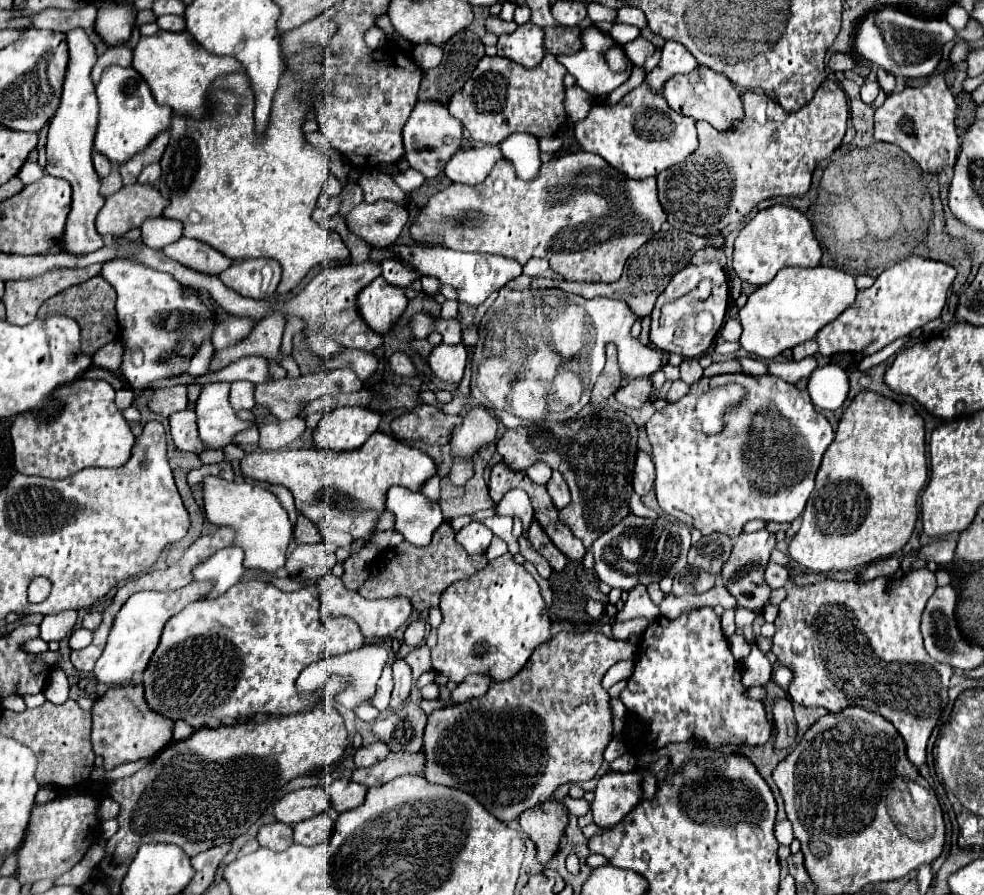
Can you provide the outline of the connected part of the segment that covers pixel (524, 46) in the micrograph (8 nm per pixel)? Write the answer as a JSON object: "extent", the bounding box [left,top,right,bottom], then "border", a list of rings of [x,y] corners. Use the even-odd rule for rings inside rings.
{"extent":[497,23,545,67],"border":[[[523,23],[509,35],[499,35],[497,55],[509,57],[523,67],[535,67],[545,55],[545,31],[539,25]]]}

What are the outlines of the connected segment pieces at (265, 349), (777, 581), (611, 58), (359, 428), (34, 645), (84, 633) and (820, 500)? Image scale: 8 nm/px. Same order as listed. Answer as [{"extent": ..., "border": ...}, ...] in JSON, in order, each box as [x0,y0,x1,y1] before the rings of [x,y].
[{"extent":[209,313,286,373],"border":[[[275,313],[275,315],[256,323],[253,331],[241,343],[225,349],[213,357],[209,373],[219,371],[219,369],[227,367],[229,363],[233,363],[241,357],[247,357],[247,355],[261,355],[265,359],[277,361],[277,353],[279,353],[285,324],[286,319],[281,313]]]},{"extent":[763,563,789,589],"border":[[[769,563],[769,565],[765,567],[763,577],[765,577],[765,581],[767,581],[767,585],[769,585],[771,589],[777,589],[777,587],[785,587],[785,583],[787,583],[787,579],[789,579],[789,571],[787,571],[785,567],[777,565],[777,563]]]},{"extent":[607,49,627,71],"border":[[[619,49],[609,51],[609,53],[607,53],[607,61],[609,61],[609,65],[613,67],[613,71],[623,71],[627,65],[627,59],[625,59],[625,55],[623,55]]]},{"extent":[315,407,381,451],"border":[[[339,407],[323,417],[315,431],[315,447],[349,451],[377,431],[381,413],[365,407]]]},{"extent":[23,637,49,654],"border":[[[39,637],[25,642],[23,648],[28,653],[32,654],[41,654],[49,650],[48,643],[44,642]]]},{"extent":[69,629,93,651],"border":[[[77,629],[77,631],[73,631],[73,635],[69,639],[69,647],[73,651],[77,651],[81,647],[87,647],[91,643],[91,639],[93,639],[93,631],[89,631],[89,629]]]},{"extent":[789,391,927,573],"border":[[[861,391],[845,409],[835,439],[825,451],[815,491],[803,511],[801,529],[789,543],[789,557],[813,573],[829,573],[867,567],[901,551],[915,529],[919,515],[917,499],[925,481],[927,461],[921,415],[911,403],[903,405],[873,391]]]}]

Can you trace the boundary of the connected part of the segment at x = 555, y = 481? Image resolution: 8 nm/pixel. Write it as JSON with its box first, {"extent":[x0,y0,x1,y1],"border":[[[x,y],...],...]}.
{"extent":[547,471,571,509],"border":[[[553,471],[553,477],[549,479],[547,489],[549,489],[549,495],[551,495],[551,499],[553,499],[553,503],[555,503],[557,509],[563,509],[565,505],[569,505],[571,493],[569,493],[569,487],[563,481],[563,477],[561,477],[559,471]]]}

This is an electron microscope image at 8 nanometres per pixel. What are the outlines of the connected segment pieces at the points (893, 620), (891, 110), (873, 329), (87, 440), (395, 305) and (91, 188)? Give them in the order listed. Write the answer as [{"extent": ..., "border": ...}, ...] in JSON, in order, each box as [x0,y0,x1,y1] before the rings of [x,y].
[{"extent":[773,569,953,769],"border":[[[911,569],[899,579],[877,577],[865,583],[823,579],[813,585],[791,585],[787,597],[779,605],[775,619],[777,633],[773,635],[773,653],[777,661],[793,671],[789,695],[805,707],[825,707],[831,713],[841,713],[847,707],[861,707],[891,721],[907,745],[909,761],[921,769],[925,765],[927,739],[947,705],[949,679],[953,667],[931,659],[925,653],[919,621],[927,599],[937,589],[935,575],[929,569]]]},{"extent":[875,75,959,173],"border":[[[931,75],[929,85],[905,87],[901,93],[891,93],[881,107],[875,109],[877,141],[899,145],[927,173],[941,173],[957,161],[959,137],[955,131],[955,95],[949,91],[943,75]]]},{"extent":[817,255,955,355],"border":[[[911,255],[905,261],[899,261],[885,269],[869,289],[857,293],[851,307],[843,311],[831,325],[825,325],[819,331],[817,343],[823,355],[833,353],[861,353],[873,355],[885,345],[893,343],[899,337],[909,335],[911,331],[923,327],[931,319],[937,319],[947,303],[947,291],[955,279],[955,267]]]},{"extent":[11,379,135,479],"border":[[[77,379],[55,391],[55,401],[63,407],[55,417],[41,415],[19,415],[11,427],[15,469],[25,475],[43,475],[49,479],[65,479],[87,467],[121,467],[129,461],[135,435],[123,413],[115,405],[115,389],[107,381],[99,379]]]},{"extent":[357,277,407,335],"border":[[[383,277],[373,279],[357,295],[357,311],[361,319],[379,335],[387,335],[399,323],[403,311],[407,309],[405,289],[387,285]]]},{"extent":[45,27,105,255],"border":[[[75,27],[67,31],[65,37],[67,37],[67,47],[69,47],[69,67],[63,81],[61,103],[49,121],[45,171],[49,175],[67,179],[71,183],[73,203],[71,203],[71,213],[67,217],[63,239],[65,239],[67,251],[71,251],[73,255],[83,255],[83,253],[91,253],[103,247],[103,237],[95,229],[95,217],[101,211],[105,199],[99,197],[99,177],[91,161],[93,137],[95,137],[95,125],[97,125],[97,97],[95,97],[95,85],[89,73],[97,61],[97,53],[85,29]]]}]

